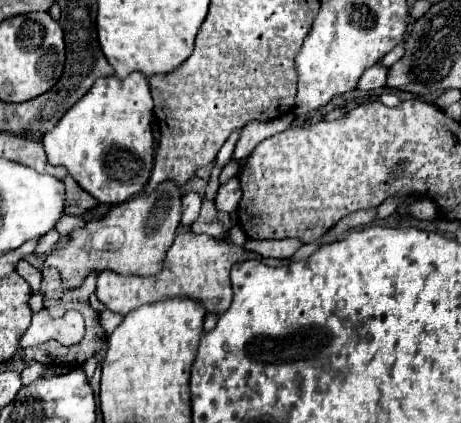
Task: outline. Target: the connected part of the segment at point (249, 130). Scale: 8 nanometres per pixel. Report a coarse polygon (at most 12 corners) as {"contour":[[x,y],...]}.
{"contour":[[295,116],[251,120],[241,128],[233,158],[247,158],[257,144],[283,132]]}

